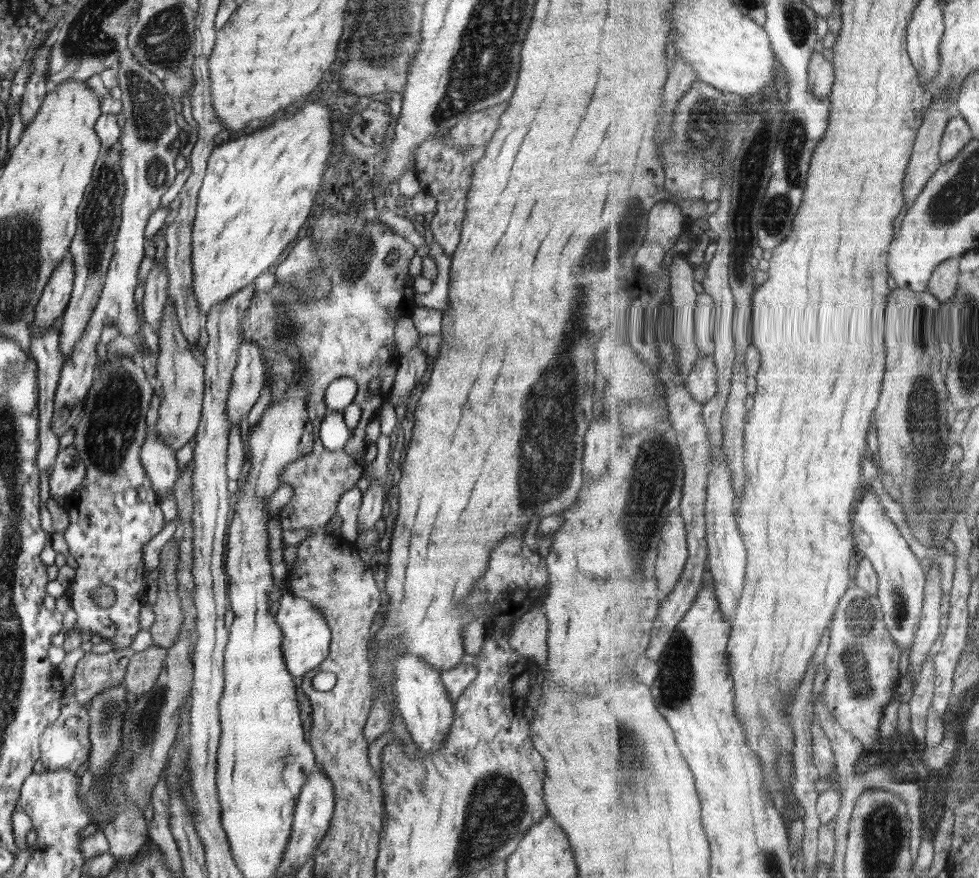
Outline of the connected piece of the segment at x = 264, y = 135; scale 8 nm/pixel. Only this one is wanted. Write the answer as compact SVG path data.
M305 99L300 101L302 104L301 110L298 111L297 104L294 104L291 108L277 114L274 118L271 119L268 126L261 128L259 130L254 130L250 133L245 133L244 135L234 136L227 143L215 145L210 152L210 158L208 160L208 166L205 170L202 186L198 191L197 198L197 207L196 207L196 216L194 219L194 224L192 227L191 234L191 248L193 254L191 255L192 270L193 270L193 281L192 281L192 290L195 297L195 302L197 303L200 316L203 317L203 320L206 319L206 316L210 313L210 310L218 305L223 300L232 297L237 290L244 288L245 286L252 285L255 278L258 278L266 268L270 268L278 258L280 254L283 254L284 250L287 250L288 244L296 240L300 228L302 228L304 222L306 222L316 193L320 190L323 176L326 168L330 165L328 158L333 155L333 146L332 141L332 107L321 104L320 101L316 102L307 102Z

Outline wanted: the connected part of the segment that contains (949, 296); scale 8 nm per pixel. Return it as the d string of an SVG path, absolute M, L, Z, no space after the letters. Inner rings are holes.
M949 258L936 269L931 280L932 293L942 299L943 303L954 299L960 288L960 276L962 276L960 258Z

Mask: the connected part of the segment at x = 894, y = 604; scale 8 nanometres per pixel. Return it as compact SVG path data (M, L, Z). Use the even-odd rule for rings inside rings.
M870 486L864 489L864 494L854 512L855 538L859 546L859 554L874 562L881 579L881 598L886 612L886 620L894 638L902 644L904 650L914 648L922 624L925 600L927 597L928 576L922 559L912 550L906 536L900 532L898 524L886 512L878 492Z

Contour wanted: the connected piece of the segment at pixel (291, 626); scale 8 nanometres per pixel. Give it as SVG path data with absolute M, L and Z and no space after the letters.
M290 592L280 598L276 613L276 624L282 630L282 658L294 678L304 676L307 671L320 666L329 654L331 630L324 614L310 604L310 600L294 596Z

